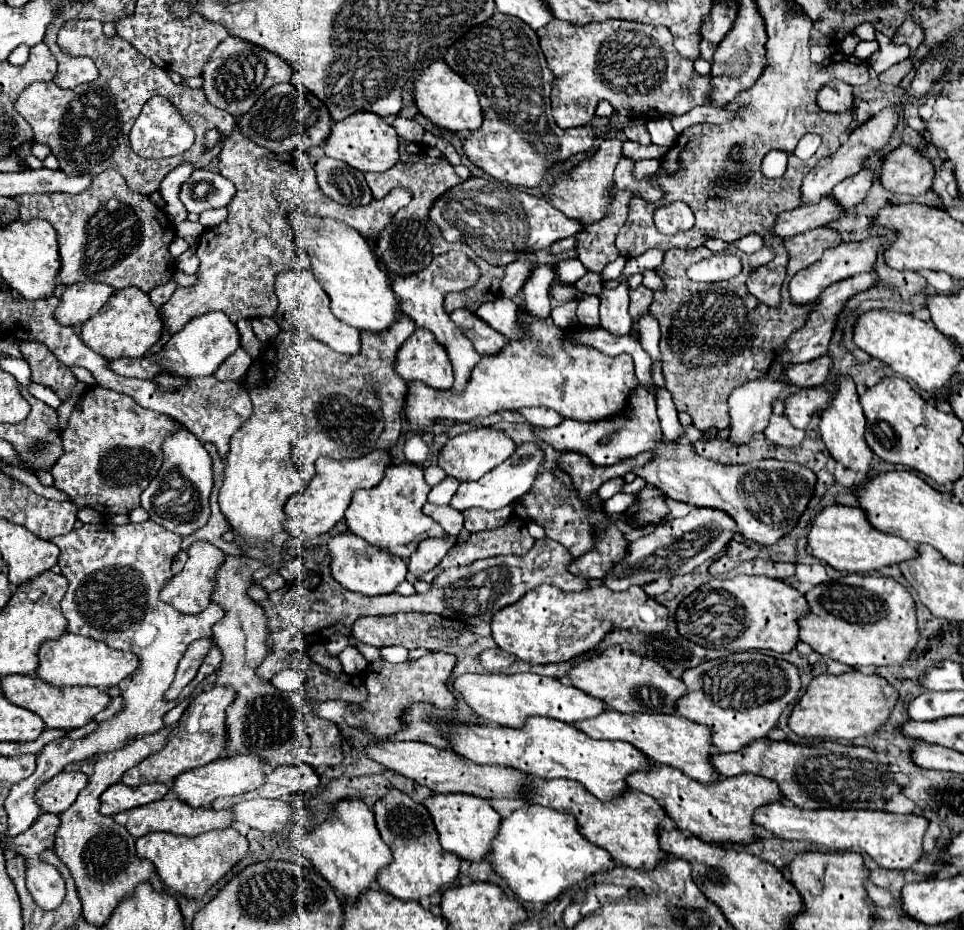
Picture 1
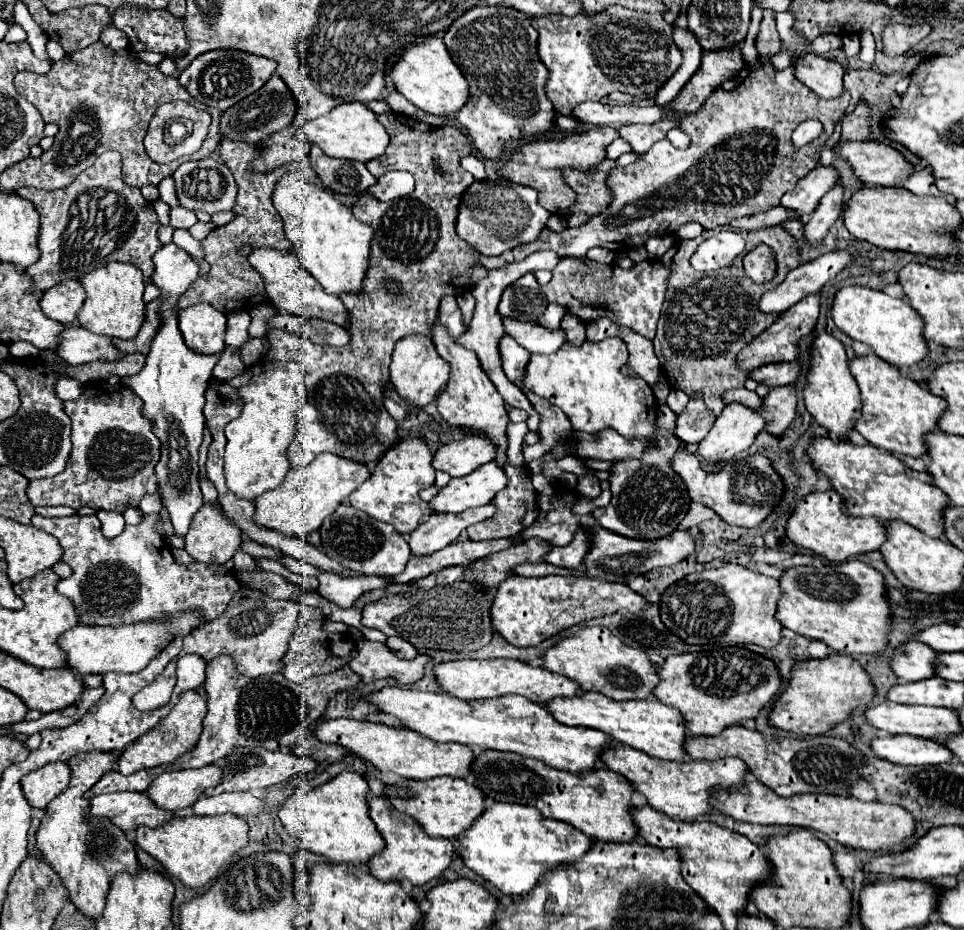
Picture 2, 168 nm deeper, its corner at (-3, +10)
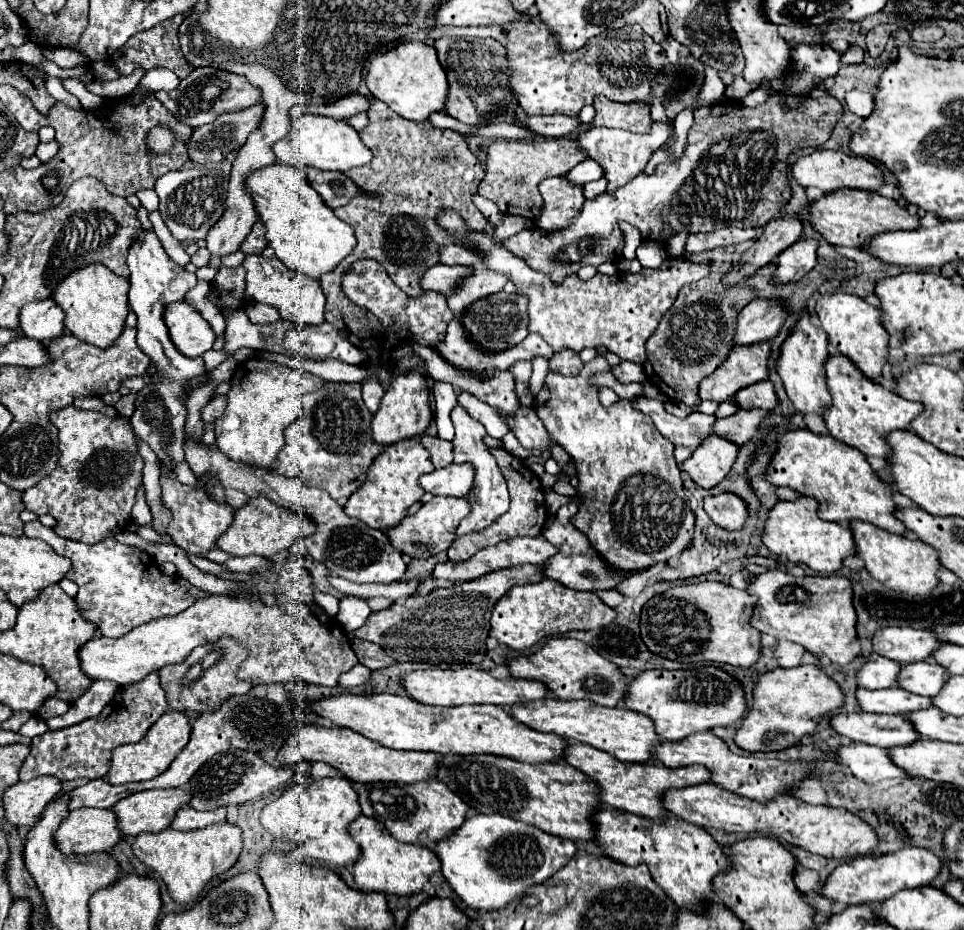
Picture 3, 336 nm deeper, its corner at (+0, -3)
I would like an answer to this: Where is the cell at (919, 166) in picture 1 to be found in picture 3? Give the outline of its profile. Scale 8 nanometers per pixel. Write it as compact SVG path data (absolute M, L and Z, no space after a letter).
M816 149L810 155L800 157L794 165L792 165L792 175L794 179L802 185L802 187L818 187L826 193L838 191L838 189L866 189L866 191L876 191L884 185L882 179L882 171L868 159L864 157L854 157L854 155L846 155L842 151L826 151L826 149Z

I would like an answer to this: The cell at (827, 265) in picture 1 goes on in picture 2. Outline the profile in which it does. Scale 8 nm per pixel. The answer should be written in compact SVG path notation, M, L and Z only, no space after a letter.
M841 250L827 252L813 262L797 266L777 288L761 294L759 310L765 314L783 314L801 298L819 292L821 286L835 278L845 266L849 266L851 260L851 254Z

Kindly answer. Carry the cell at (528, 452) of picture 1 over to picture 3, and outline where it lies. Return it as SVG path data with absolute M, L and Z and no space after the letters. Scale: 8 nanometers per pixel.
M434 497L432 501L424 503L420 511L412 517L406 517L404 523L396 525L396 529L388 529L386 535L396 549L400 549L406 557L426 559L430 555L438 555L446 551L454 541L456 525L470 513L470 503L466 497Z

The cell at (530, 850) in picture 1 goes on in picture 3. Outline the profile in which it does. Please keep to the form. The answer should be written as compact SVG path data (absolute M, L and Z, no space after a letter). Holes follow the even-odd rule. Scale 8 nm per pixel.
M474 815L464 821L456 835L440 841L434 851L440 857L446 881L468 907L496 911L522 897L528 887L548 881L576 855L576 843L548 835L512 817ZM538 849L542 855L540 867Z

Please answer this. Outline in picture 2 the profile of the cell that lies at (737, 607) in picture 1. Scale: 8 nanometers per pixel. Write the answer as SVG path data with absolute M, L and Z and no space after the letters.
M723 564L715 570L701 570L683 576L679 582L671 584L659 600L661 622L679 636L685 644L729 644L729 646L745 646L757 644L761 648L773 648L781 640L781 624L775 620L777 600L781 598L779 582L775 578L757 574L739 564Z

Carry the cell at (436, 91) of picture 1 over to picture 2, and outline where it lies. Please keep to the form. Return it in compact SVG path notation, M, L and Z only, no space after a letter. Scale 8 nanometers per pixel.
M431 36L425 42L411 44L405 48L401 58L389 70L389 78L393 80L395 88L417 108L429 114L447 114L455 116L463 104L469 100L467 80L463 78L461 70L451 60L445 44L441 38Z

